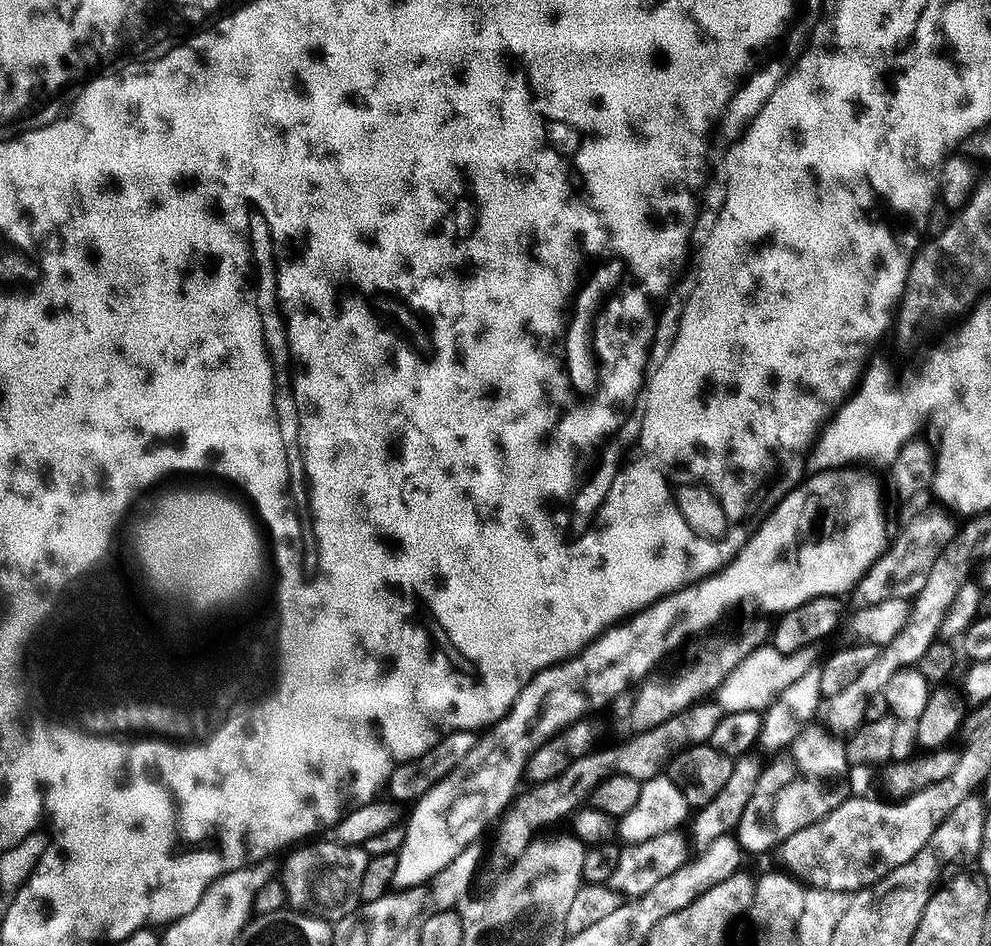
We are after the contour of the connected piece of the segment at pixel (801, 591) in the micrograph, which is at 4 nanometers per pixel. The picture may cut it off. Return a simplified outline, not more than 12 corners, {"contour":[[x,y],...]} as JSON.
{"contour":[[817,472],[736,556],[619,625],[648,666],[754,598],[843,597],[890,543],[880,484]]}

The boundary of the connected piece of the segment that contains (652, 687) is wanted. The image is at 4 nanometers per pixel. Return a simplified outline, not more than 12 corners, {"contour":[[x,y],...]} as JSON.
{"contour":[[770,624],[708,648],[669,680],[634,698],[639,731],[711,697],[756,648]]}

